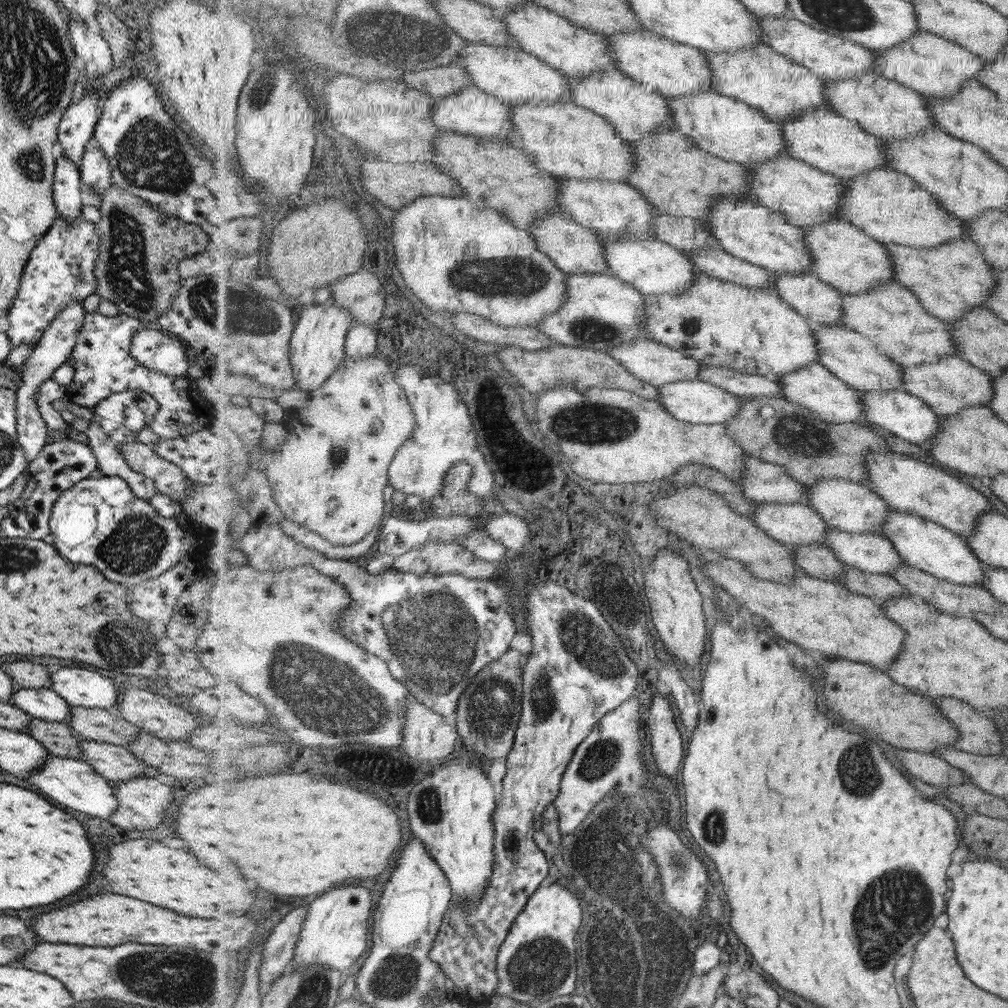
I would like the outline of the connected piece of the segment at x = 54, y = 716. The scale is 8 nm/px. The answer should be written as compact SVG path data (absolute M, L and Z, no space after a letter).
M47 687L15 689L9 702L30 717L41 720L67 722L70 717L70 705Z

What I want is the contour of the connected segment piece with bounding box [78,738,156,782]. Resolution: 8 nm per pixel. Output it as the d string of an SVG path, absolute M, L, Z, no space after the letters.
M82 738L78 742L78 747L80 759L109 782L156 773L153 768L137 760L125 746Z

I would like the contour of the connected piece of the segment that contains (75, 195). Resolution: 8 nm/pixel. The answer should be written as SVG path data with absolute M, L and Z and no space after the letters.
M57 153L52 178L52 201L57 217L61 215L66 221L79 217L83 206L81 194L78 165Z

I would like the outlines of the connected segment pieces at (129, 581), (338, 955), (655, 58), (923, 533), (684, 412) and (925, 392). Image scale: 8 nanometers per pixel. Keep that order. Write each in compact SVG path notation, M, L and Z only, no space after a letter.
M117 476L85 478L85 480L77 482L75 486L71 486L69 490L65 490L65 492L61 493L61 496L57 497L57 500L53 502L51 514L48 518L49 533L53 536L52 546L61 558L65 558L65 560L69 560L69 562L73 562L73 564L91 564L91 566L95 566L97 570L101 570L101 574L103 574L107 580L111 580L111 582L119 582L120 585L129 586L149 580L154 576L159 576L169 567L172 567L189 549L194 550L199 546L200 542L204 542L200 541L200 538L198 538L197 535L191 535L191 533L189 533L189 536L187 536L186 531L181 528L176 521L176 517L163 518L153 510L153 506L150 506L147 502L143 502L143 500L139 499L140 498L131 494L131 490L129 490L127 483L121 480L121 478L117 478Z
M341 886L328 890L307 905L308 917L295 947L291 967L329 966L346 973L369 948L369 924L373 915L373 894L365 886Z
M635 31L607 37L615 67L631 79L649 86L667 98L714 90L713 70L708 54L700 48L665 39L654 31Z
M889 510L889 520L882 526L880 535L889 538L889 542L893 542L895 550L900 552L905 564L910 567L918 568L955 584L974 584L975 586L984 584L988 565L969 548L965 537L943 525L912 513Z
M683 380L664 384L657 388L653 397L661 401L665 408L673 413L678 419L698 425L714 425L729 422L744 406L745 398L741 395L733 394L716 384L697 380Z
M957 355L902 367L905 390L928 402L940 415L957 414L969 406L987 407L996 396L994 376Z

